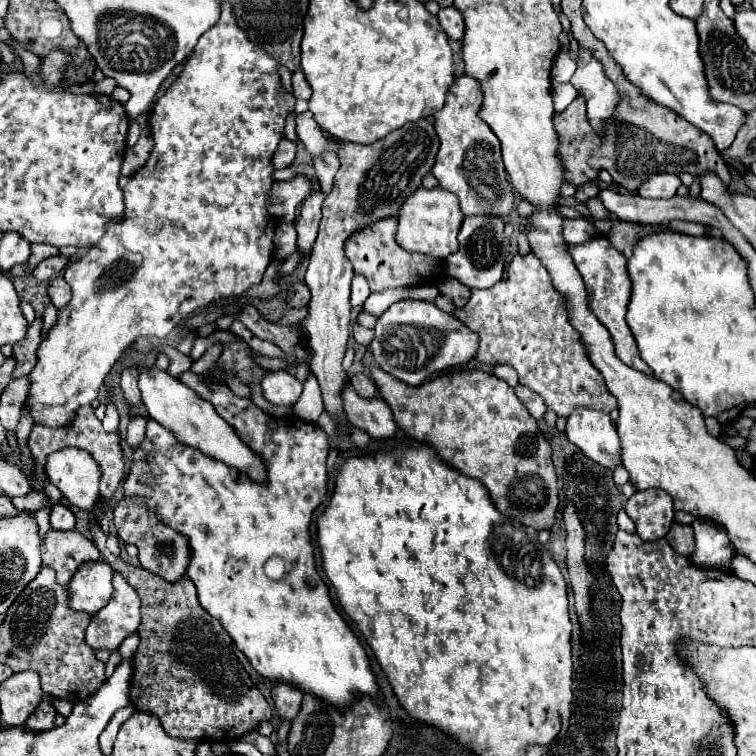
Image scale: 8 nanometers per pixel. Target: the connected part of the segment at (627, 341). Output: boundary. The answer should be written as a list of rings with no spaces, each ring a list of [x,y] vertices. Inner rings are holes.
[[[598,236],[598,240],[590,240],[586,244],[566,244],[566,250],[570,250],[570,256],[584,280],[584,286],[588,290],[588,308],[594,312],[594,316],[606,326],[606,330],[610,332],[610,338],[614,342],[616,354],[618,358],[628,364],[630,368],[636,368],[644,374],[652,374],[650,366],[640,358],[636,340],[626,324],[626,310],[628,310],[628,300],[630,300],[630,288],[632,282],[628,278],[628,270],[626,270],[626,258],[622,252],[618,252],[610,240],[606,240],[606,236]]]

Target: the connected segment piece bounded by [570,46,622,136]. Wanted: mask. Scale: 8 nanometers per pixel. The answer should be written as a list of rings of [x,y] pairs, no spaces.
[[[578,46],[578,68],[570,80],[578,94],[586,100],[586,116],[598,136],[604,136],[604,124],[614,114],[614,108],[622,100],[614,82],[606,76],[602,64],[588,48]]]

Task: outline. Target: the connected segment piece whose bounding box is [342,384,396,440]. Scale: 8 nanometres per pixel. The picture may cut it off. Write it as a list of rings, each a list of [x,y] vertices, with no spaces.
[[[350,384],[344,388],[342,398],[348,422],[354,428],[364,430],[374,440],[386,440],[394,436],[396,422],[392,418],[392,410],[382,398],[360,398]]]

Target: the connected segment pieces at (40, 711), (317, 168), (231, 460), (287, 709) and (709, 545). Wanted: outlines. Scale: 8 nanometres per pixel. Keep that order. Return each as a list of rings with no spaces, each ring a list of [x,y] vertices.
[[[42,700],[40,706],[32,712],[32,716],[26,720],[28,730],[50,730],[54,728],[54,716],[56,710],[48,700]]]
[[[324,152],[322,156],[312,158],[312,164],[314,164],[314,178],[320,182],[320,190],[324,194],[328,194],[332,190],[334,174],[336,174],[336,170],[340,166],[338,156],[334,152]]]
[[[156,366],[140,368],[138,388],[140,388],[140,396],[142,396],[142,402],[144,402],[150,418],[156,420],[158,424],[162,424],[164,428],[168,428],[170,432],[174,432],[174,436],[178,440],[182,440],[182,444],[198,448],[206,456],[210,456],[214,460],[222,460],[224,464],[246,472],[256,482],[266,480],[266,470],[264,470],[262,460],[258,456],[254,456],[254,452],[238,438],[234,428],[230,428],[226,424],[226,420],[216,414],[214,406],[210,406],[194,390],[184,386],[178,378],[170,376],[168,372],[164,372]]]
[[[274,682],[272,698],[274,698],[274,706],[282,718],[288,718],[288,720],[296,718],[300,702],[302,702],[302,690],[300,688],[296,688],[288,682]]]
[[[692,522],[694,528],[694,554],[690,562],[698,568],[730,568],[730,558],[734,548],[728,540],[728,534],[718,524]]]

